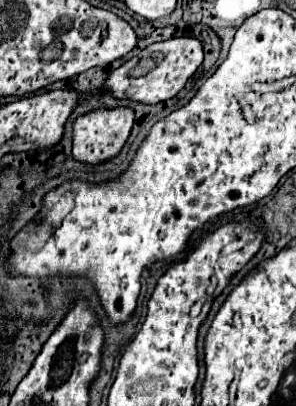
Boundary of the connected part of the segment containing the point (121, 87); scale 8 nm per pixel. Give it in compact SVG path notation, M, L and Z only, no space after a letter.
M172 37L166 41L158 41L142 49L138 55L128 59L122 67L114 69L108 79L106 87L120 99L134 99L140 103L160 103L166 99L172 99L184 85L186 81L196 73L196 69L202 65L204 51L202 43L196 37Z

